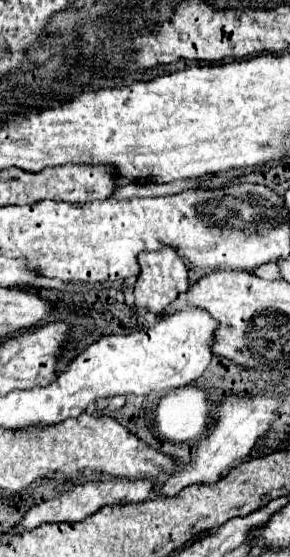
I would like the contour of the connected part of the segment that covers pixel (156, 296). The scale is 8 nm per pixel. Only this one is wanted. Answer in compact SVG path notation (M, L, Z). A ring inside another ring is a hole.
M164 247L160 251L144 251L138 255L138 263L140 263L140 275L138 281L134 285L134 305L138 311L146 309L152 315L158 317L166 317L166 307L170 303L174 303L174 299L178 299L180 293L188 291L188 269L184 265L184 261L178 257L178 253L170 247Z

